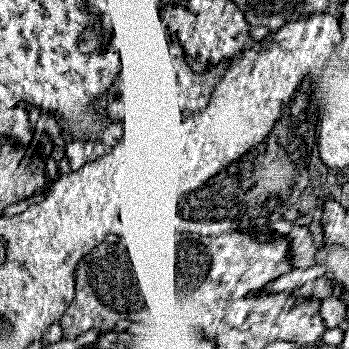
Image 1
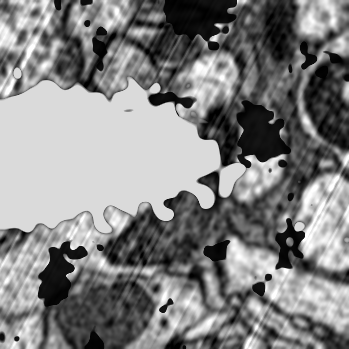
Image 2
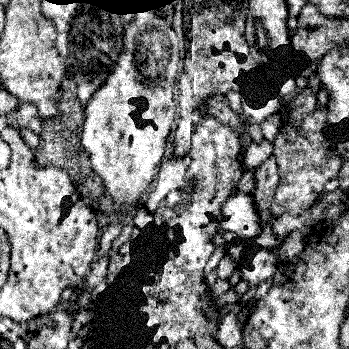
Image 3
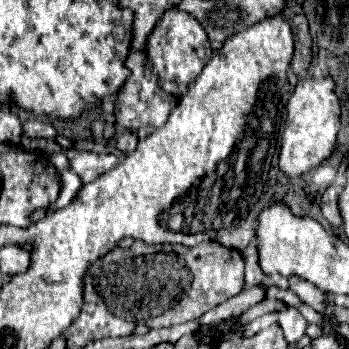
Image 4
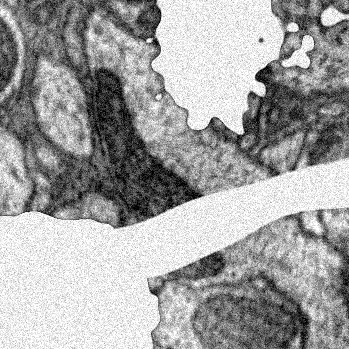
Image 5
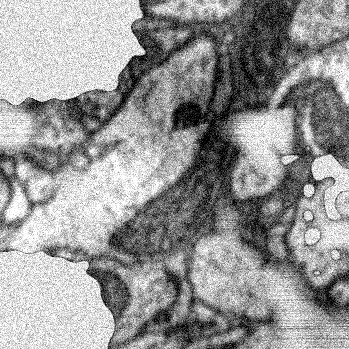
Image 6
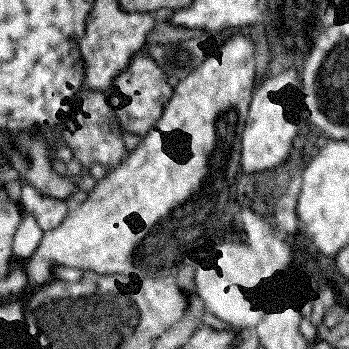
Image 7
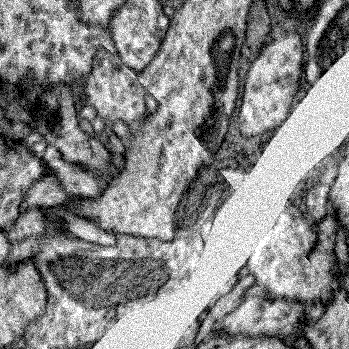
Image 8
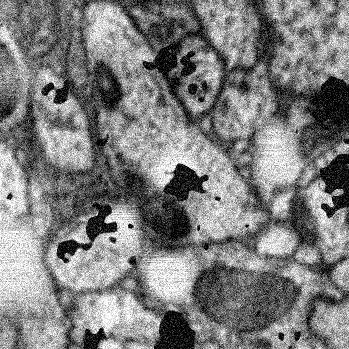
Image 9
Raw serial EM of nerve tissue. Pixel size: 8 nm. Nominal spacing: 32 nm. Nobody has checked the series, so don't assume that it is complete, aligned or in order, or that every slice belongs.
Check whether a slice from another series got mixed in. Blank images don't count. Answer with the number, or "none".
3

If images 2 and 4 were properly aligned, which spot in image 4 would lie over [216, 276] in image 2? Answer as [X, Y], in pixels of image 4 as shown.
[259, 250]

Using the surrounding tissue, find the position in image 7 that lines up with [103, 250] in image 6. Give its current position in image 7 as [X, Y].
[114, 270]

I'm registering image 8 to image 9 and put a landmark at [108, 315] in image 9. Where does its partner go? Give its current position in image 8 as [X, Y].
[270, 319]

